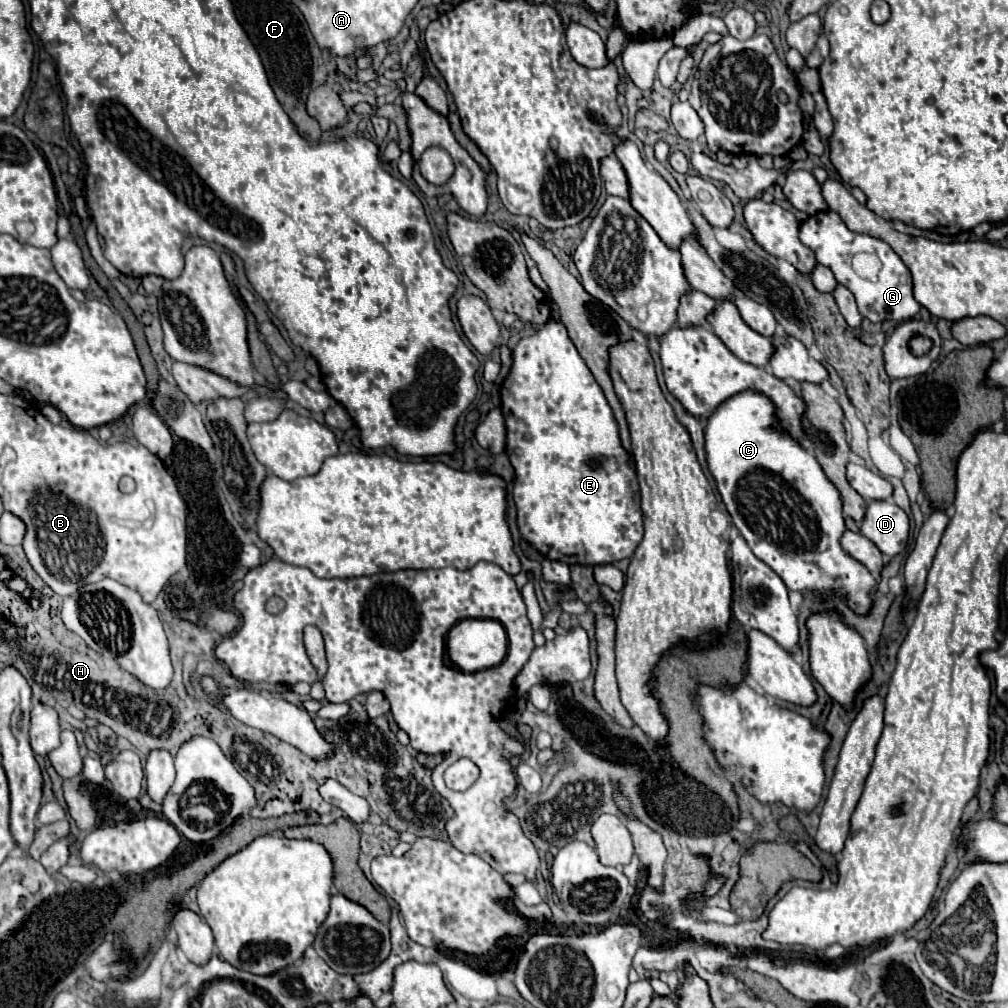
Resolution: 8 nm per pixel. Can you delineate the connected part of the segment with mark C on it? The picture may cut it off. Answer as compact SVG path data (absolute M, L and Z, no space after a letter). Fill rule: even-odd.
M745 390L719 404L707 418L705 452L709 472L717 482L719 494L733 518L733 524L739 528L753 554L771 566L789 590L823 594L825 590L835 590L835 580L841 578L841 592L847 594L849 606L857 614L871 610L871 590L877 586L877 582L867 568L863 568L863 564L859 564L855 558L847 556L839 544L841 534L845 532L841 496L823 474L815 456L809 454L789 432L779 428L775 404L771 404L769 396L763 392Z

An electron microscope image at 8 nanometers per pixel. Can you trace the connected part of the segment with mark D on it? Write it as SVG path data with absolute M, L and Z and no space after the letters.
M873 500L867 502L859 532L885 556L895 556L907 544L909 518L893 500Z

